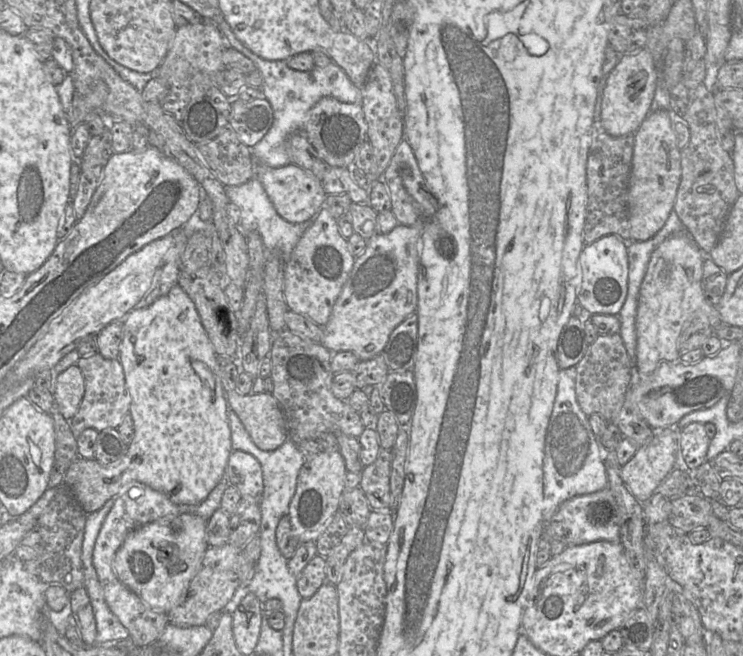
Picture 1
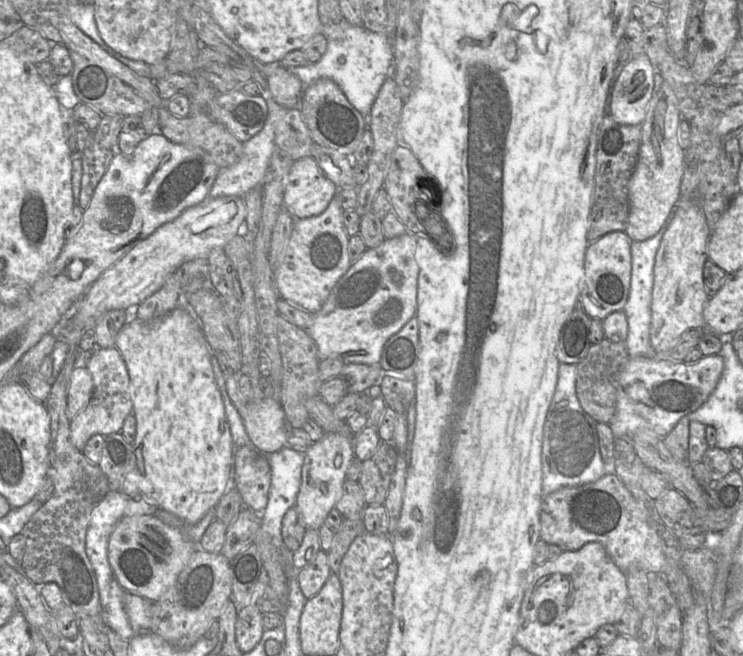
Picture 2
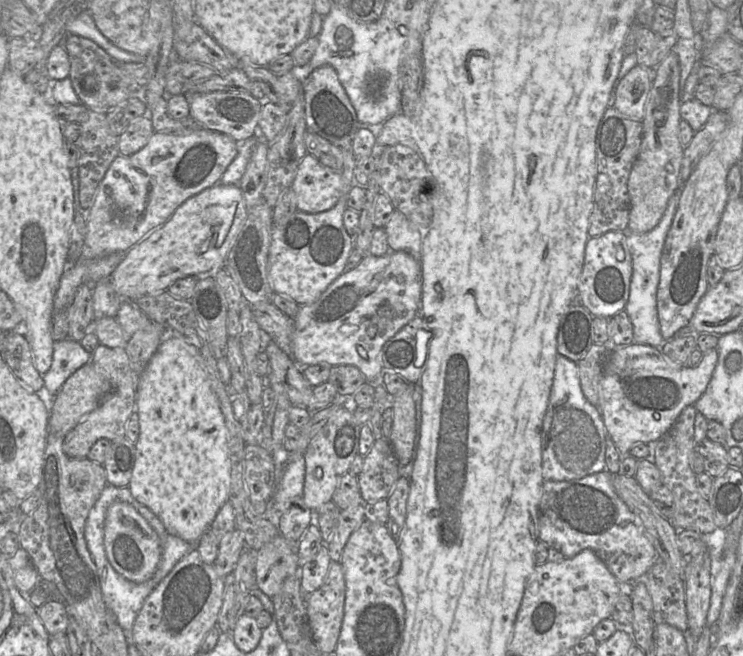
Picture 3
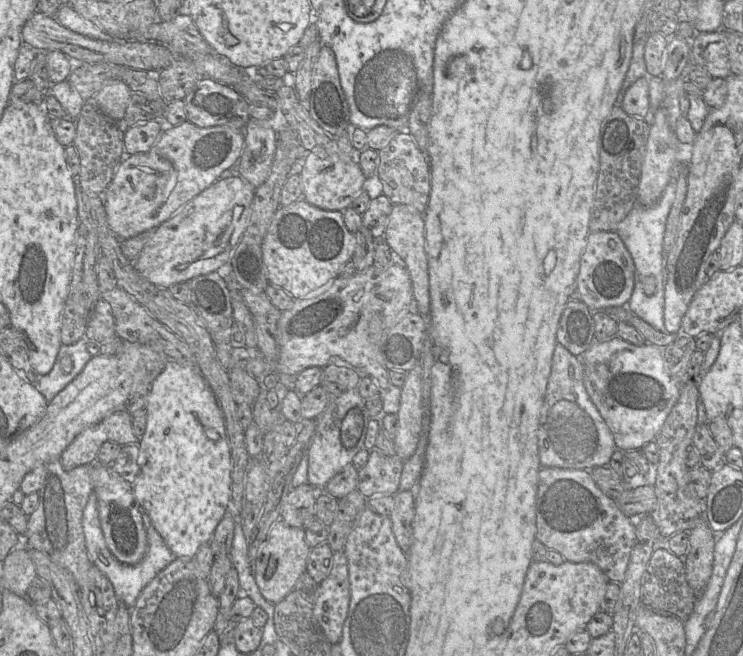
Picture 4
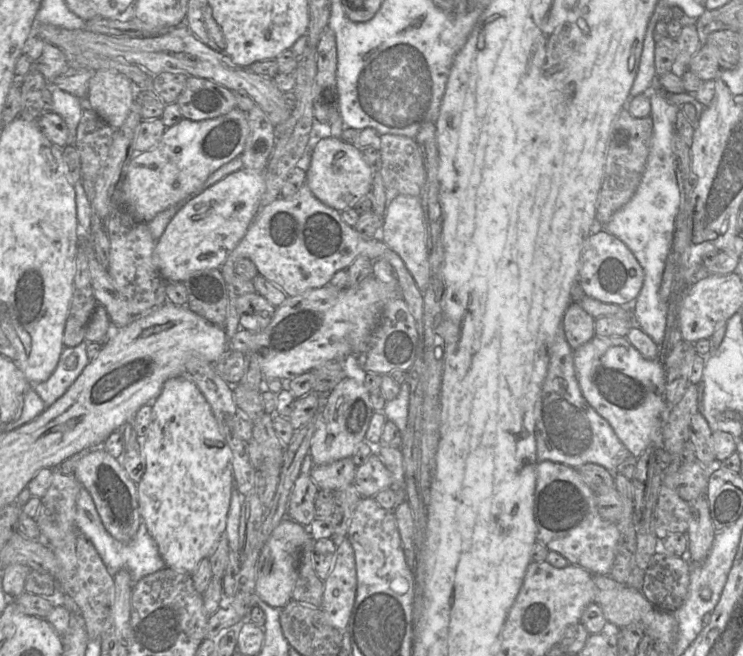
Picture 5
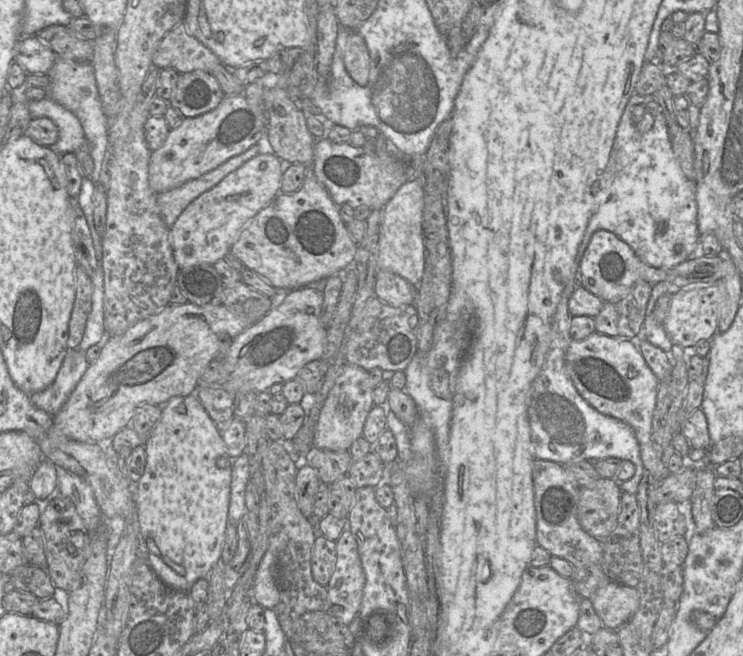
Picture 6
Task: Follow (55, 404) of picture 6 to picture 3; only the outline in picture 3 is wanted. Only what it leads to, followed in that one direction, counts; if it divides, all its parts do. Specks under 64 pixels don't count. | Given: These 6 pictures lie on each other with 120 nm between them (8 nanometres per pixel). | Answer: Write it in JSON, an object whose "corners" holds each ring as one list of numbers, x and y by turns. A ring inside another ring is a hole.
{"corners":[[70,338,54,341,52,364,43,375,43,393,48,397,54,397,65,381,91,359,92,354,87,352,80,342]]}

